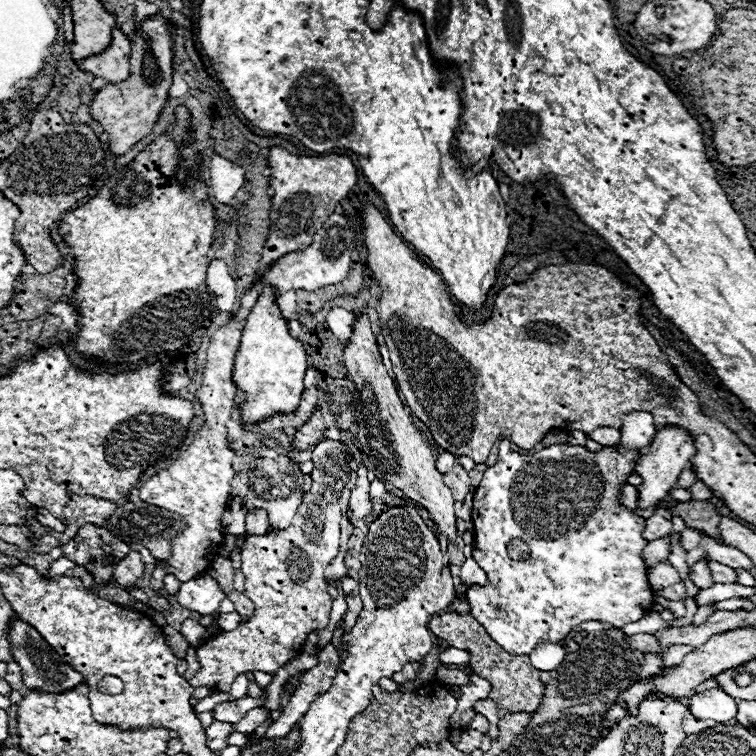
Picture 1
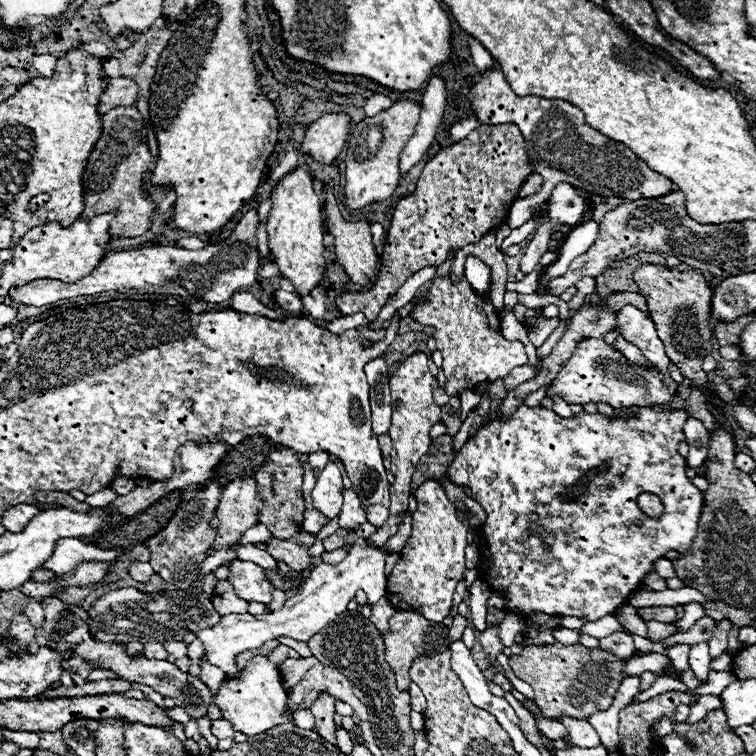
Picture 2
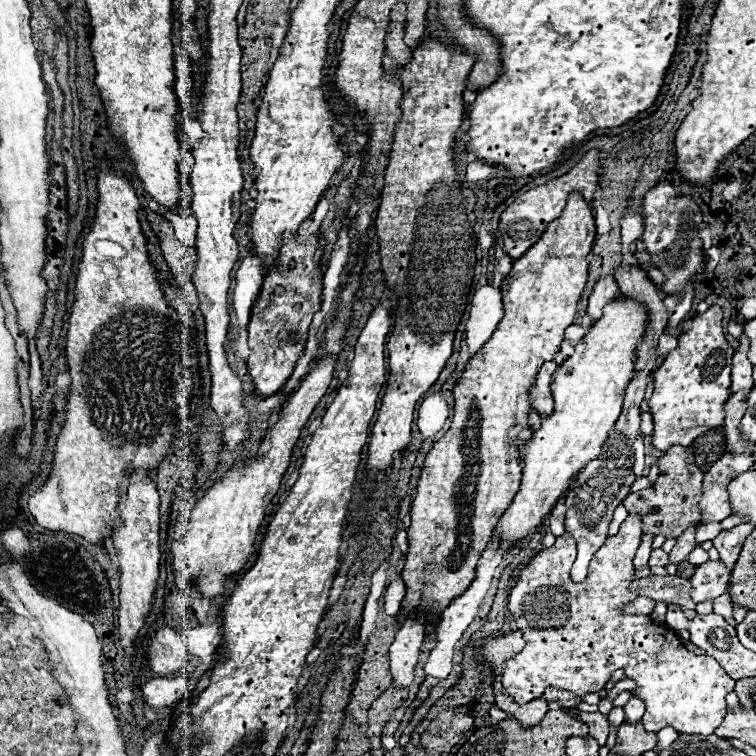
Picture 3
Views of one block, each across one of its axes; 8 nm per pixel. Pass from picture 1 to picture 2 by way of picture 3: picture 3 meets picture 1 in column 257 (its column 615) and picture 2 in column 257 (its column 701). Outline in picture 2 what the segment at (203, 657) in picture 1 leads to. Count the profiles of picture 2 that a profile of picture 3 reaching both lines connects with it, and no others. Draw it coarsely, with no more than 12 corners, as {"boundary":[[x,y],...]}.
{"boundary":[[248,660],[216,706],[246,736],[292,720],[278,666]]}

